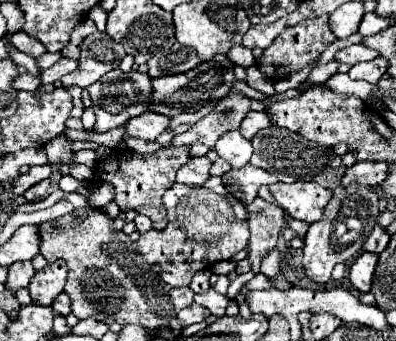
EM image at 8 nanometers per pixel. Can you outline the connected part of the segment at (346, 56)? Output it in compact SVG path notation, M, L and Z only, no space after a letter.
M351 45L347 49L341 49L335 59L341 63L363 63L363 61L371 61L379 57L379 53L375 49L369 49L365 45Z

